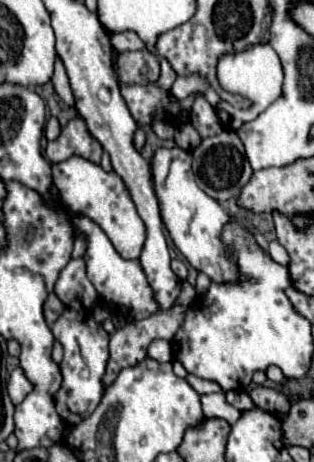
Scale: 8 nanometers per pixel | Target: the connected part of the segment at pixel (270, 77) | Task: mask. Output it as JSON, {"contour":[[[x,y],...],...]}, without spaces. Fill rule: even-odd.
{"contour":[[[253,44],[253,46],[247,46],[245,50],[241,50],[241,52],[223,54],[219,58],[219,64],[217,64],[217,78],[219,78],[219,84],[221,84],[223,90],[247,96],[253,102],[253,106],[249,110],[233,108],[227,102],[219,102],[215,106],[215,112],[217,112],[223,128],[227,128],[227,130],[237,130],[241,124],[255,120],[269,104],[273,104],[281,96],[283,70],[281,70],[279,56],[275,54],[275,50],[269,44]]]}

